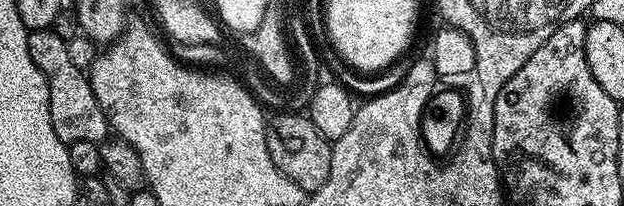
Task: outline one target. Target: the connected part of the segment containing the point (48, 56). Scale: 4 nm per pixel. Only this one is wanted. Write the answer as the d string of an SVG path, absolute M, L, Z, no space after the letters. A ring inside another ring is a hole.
M54 28L36 29L28 32L29 55L33 63L45 75L49 83L49 111L53 119L53 131L62 141L93 141L102 143L108 140L109 126L107 116L97 103L97 95L93 95L91 78L86 72L79 70L75 57L71 54L72 46L56 35Z

